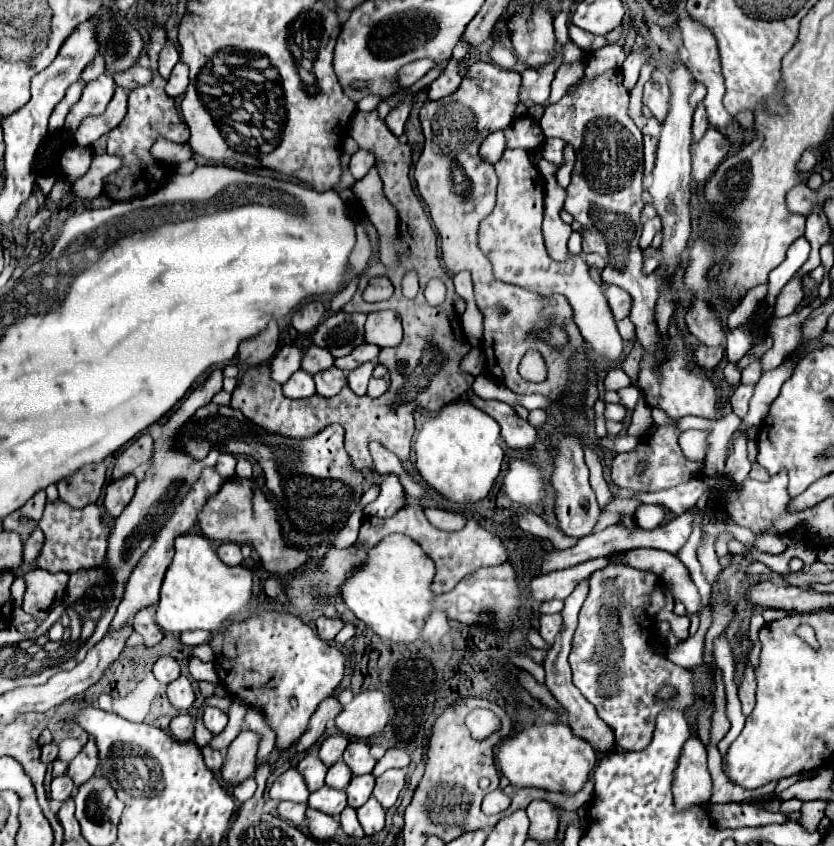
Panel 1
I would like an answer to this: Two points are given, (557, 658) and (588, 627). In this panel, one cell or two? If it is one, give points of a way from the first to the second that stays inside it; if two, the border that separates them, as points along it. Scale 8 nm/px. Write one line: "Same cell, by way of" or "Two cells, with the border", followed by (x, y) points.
Two cells, with the border (588, 580), (589, 593), (578, 615), (578, 626), (572, 639), (572, 650), (568, 661), (572, 670), (573, 684), (595, 707), (599, 718), (604, 723)

